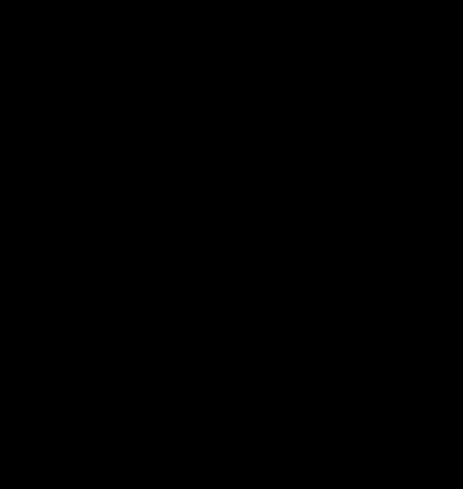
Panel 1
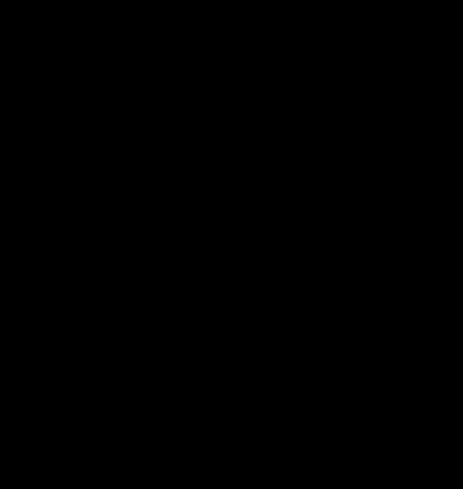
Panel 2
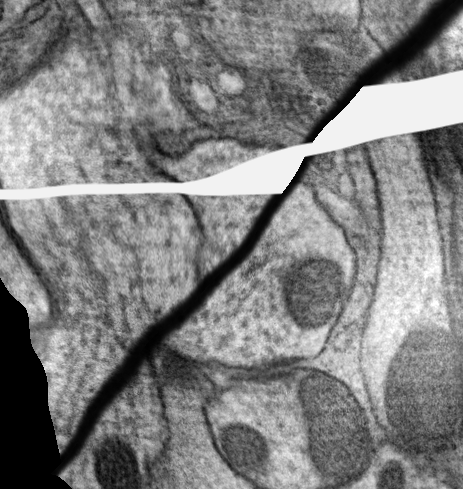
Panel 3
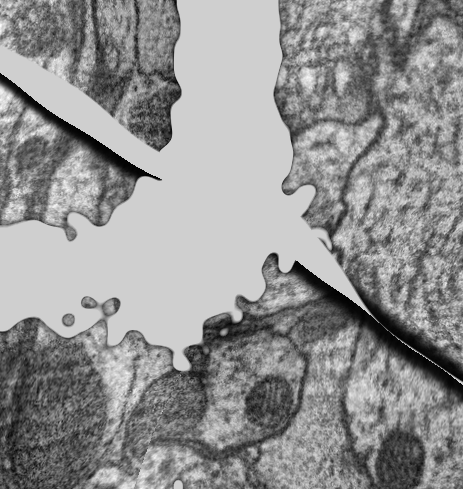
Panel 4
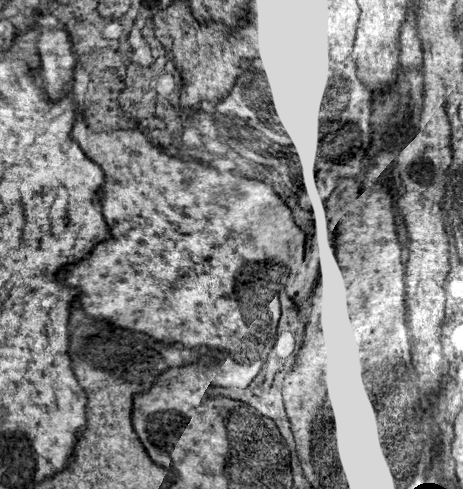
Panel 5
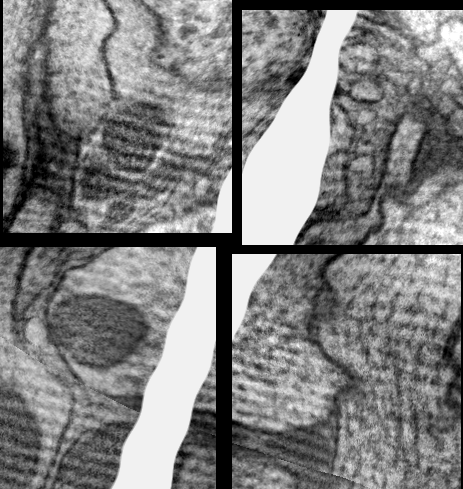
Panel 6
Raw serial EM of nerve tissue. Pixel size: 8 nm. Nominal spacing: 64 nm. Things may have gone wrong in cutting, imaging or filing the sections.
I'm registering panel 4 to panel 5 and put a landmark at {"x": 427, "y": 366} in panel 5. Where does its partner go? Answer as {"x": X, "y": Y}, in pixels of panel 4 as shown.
{"x": 19, "y": 357}

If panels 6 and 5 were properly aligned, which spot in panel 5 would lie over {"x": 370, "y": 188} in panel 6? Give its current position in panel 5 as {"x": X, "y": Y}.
{"x": 88, "y": 104}

